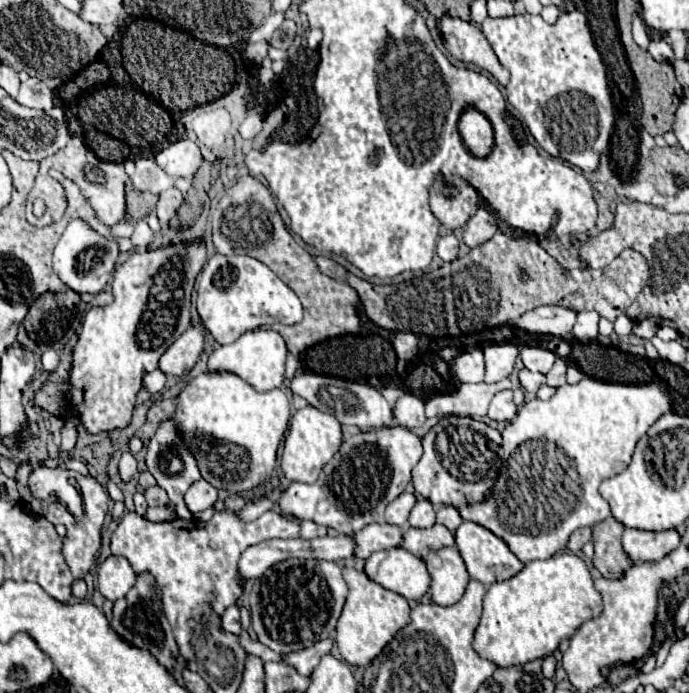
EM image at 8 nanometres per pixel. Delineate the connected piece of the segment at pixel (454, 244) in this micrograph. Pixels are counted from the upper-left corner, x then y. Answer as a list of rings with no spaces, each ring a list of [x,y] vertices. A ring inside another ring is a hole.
[[[447,234],[437,242],[437,254],[441,260],[451,262],[457,258],[457,252],[459,252],[459,240],[453,234]]]

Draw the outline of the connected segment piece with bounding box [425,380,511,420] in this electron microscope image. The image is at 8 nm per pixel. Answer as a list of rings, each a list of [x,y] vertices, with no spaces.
[[[509,380],[497,384],[461,384],[453,394],[437,394],[425,404],[427,418],[443,416],[469,416],[473,420],[485,420],[491,398],[499,392],[511,388]]]

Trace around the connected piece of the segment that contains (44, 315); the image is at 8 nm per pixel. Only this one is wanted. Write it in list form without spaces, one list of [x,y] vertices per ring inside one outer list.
[[[71,290],[39,296],[23,320],[27,336],[41,346],[53,346],[59,342],[77,316],[79,300],[79,294]]]

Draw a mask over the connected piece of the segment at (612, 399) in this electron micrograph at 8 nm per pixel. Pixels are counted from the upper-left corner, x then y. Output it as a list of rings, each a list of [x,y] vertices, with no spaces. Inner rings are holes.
[[[589,376],[573,386],[565,384],[557,388],[555,396],[545,402],[533,398],[519,408],[517,418],[501,432],[505,440],[505,456],[491,498],[459,512],[465,520],[473,520],[503,538],[519,560],[531,562],[537,558],[551,558],[567,546],[567,536],[571,536],[573,530],[595,526],[611,514],[607,500],[597,492],[601,480],[615,476],[629,466],[639,438],[645,436],[649,426],[669,410],[669,396],[659,384],[611,384]],[[559,450],[565,452],[567,472],[563,468],[563,458],[559,458]]]

